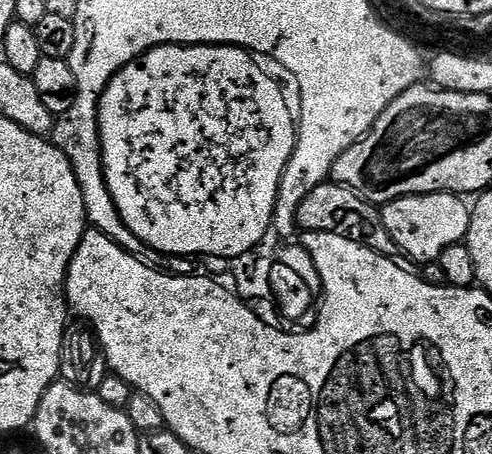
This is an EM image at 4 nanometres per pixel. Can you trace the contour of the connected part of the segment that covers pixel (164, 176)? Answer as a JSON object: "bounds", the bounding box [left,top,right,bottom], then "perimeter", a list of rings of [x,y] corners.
{"bounds":[98,46,292,254],"perimeter":[[[156,46],[153,50],[146,51],[141,58],[128,63],[119,74],[110,79],[108,88],[102,93],[102,99],[98,105],[98,123],[102,137],[102,163],[112,200],[120,213],[126,214],[126,222],[130,222],[130,226],[134,226],[134,230],[138,230],[138,234],[142,234],[146,242],[154,242],[154,246],[159,246],[161,250],[182,250],[184,252],[206,250],[209,253],[238,254],[239,251],[254,245],[254,242],[257,242],[262,236],[262,231],[269,221],[271,206],[274,204],[274,186],[278,186],[278,174],[282,174],[282,162],[286,162],[286,154],[290,154],[292,133],[290,114],[286,114],[286,106],[282,106],[282,98],[278,98],[278,90],[274,90],[274,86],[270,86],[270,82],[266,82],[266,78],[262,78],[262,74],[258,74],[254,66],[250,66],[250,58],[246,58],[246,54],[238,54],[238,50],[198,50],[194,46]]]}

